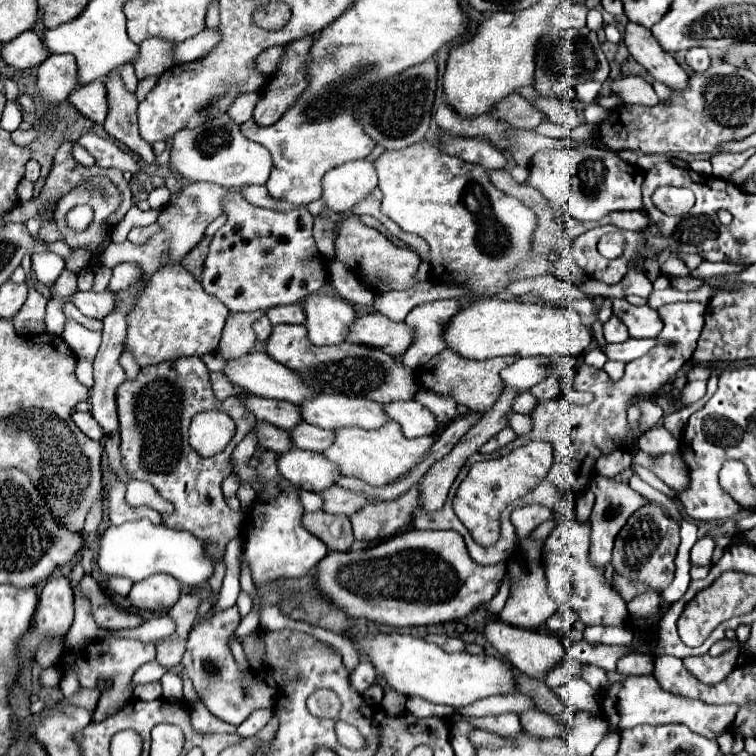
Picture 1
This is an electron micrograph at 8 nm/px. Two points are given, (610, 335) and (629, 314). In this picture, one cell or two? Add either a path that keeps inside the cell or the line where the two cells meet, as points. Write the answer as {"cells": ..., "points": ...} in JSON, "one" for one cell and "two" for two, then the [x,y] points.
{"cells":"two","points":[[612,316],[618,317],[627,326],[627,333],[629,334],[630,338]]}

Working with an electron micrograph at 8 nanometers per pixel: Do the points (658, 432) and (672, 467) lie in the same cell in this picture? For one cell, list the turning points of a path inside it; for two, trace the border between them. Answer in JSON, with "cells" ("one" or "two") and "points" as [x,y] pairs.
{"cells":"two","points":[[637,447],[639,449],[642,449],[643,451],[646,451],[647,453],[652,454],[652,456],[659,456],[665,453],[673,454],[678,452]]}

